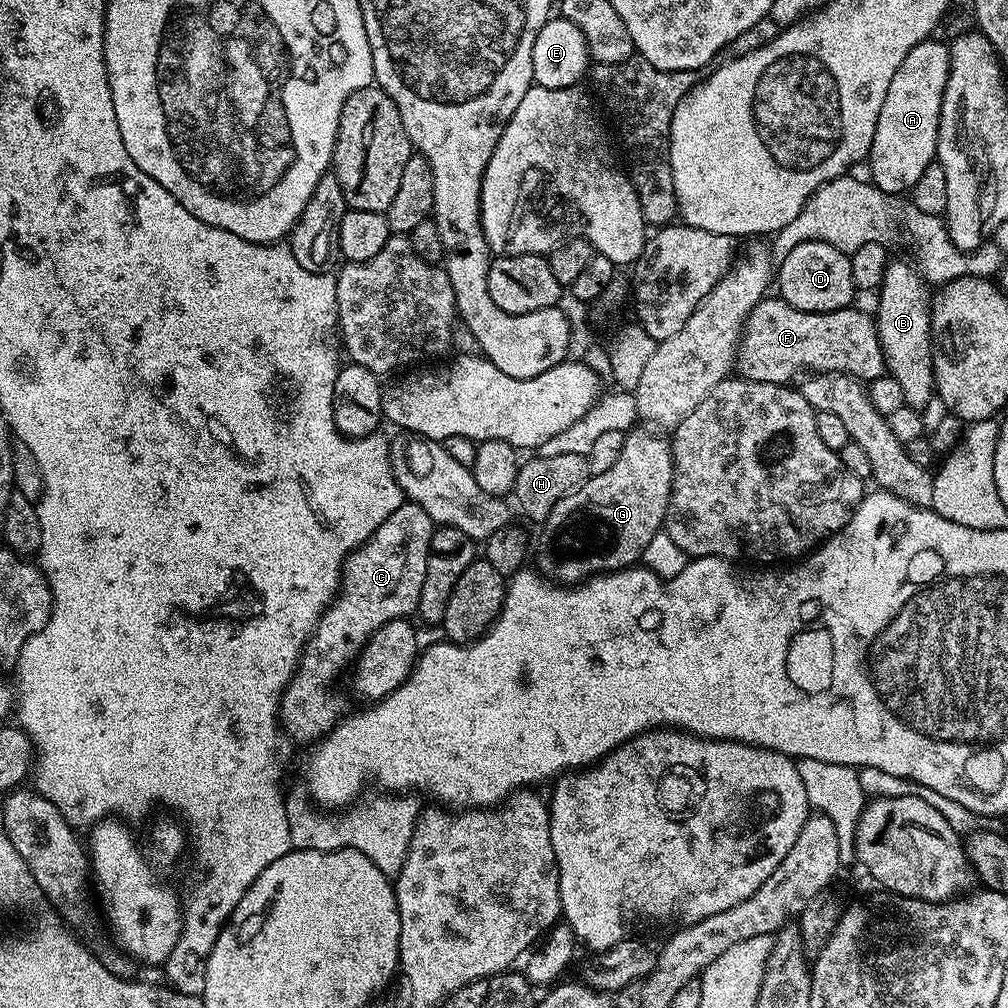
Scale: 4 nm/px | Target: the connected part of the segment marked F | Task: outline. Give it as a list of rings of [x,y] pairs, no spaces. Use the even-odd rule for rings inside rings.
[[[779,298],[760,300],[744,319],[734,368],[743,379],[785,386],[805,374],[817,372],[841,372],[861,382],[886,372],[876,322],[869,313],[867,316],[859,312],[856,306],[829,312],[794,310],[794,306]]]

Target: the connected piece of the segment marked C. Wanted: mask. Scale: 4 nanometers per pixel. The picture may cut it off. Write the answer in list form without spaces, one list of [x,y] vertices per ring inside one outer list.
[[[405,502],[398,506],[398,510],[394,510],[394,514],[390,514],[390,518],[386,518],[386,522],[382,522],[382,526],[378,526],[378,530],[374,530],[367,542],[349,554],[340,574],[336,599],[321,614],[316,629],[312,631],[312,637],[300,656],[300,665],[296,667],[291,682],[286,686],[284,697],[280,700],[280,722],[287,735],[289,732],[294,739],[311,745],[327,736],[336,727],[345,711],[343,698],[332,689],[336,679],[343,672],[345,675],[346,669],[355,661],[360,649],[372,637],[374,630],[378,630],[378,626],[391,620],[411,617],[419,609],[422,582],[426,579],[428,565],[428,543],[433,531],[434,525],[430,514],[426,514],[422,506]]]

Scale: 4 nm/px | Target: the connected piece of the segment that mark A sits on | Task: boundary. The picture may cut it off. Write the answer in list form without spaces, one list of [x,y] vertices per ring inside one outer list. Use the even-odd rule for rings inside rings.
[[[936,39],[918,42],[918,46],[902,58],[902,66],[894,70],[890,90],[886,90],[886,98],[882,98],[882,110],[878,110],[878,126],[874,126],[874,142],[868,151],[866,167],[872,171],[871,183],[889,194],[911,193],[914,182],[922,178],[922,170],[936,158],[938,122],[946,78],[950,74],[949,45]]]

